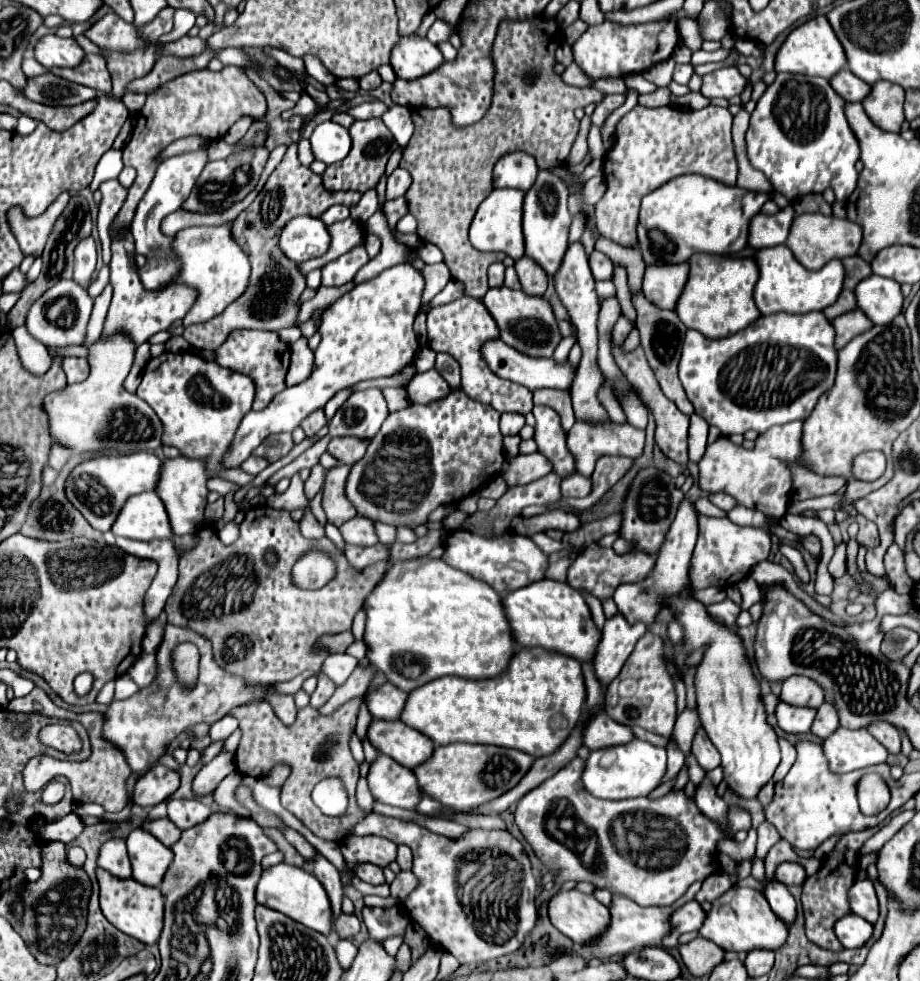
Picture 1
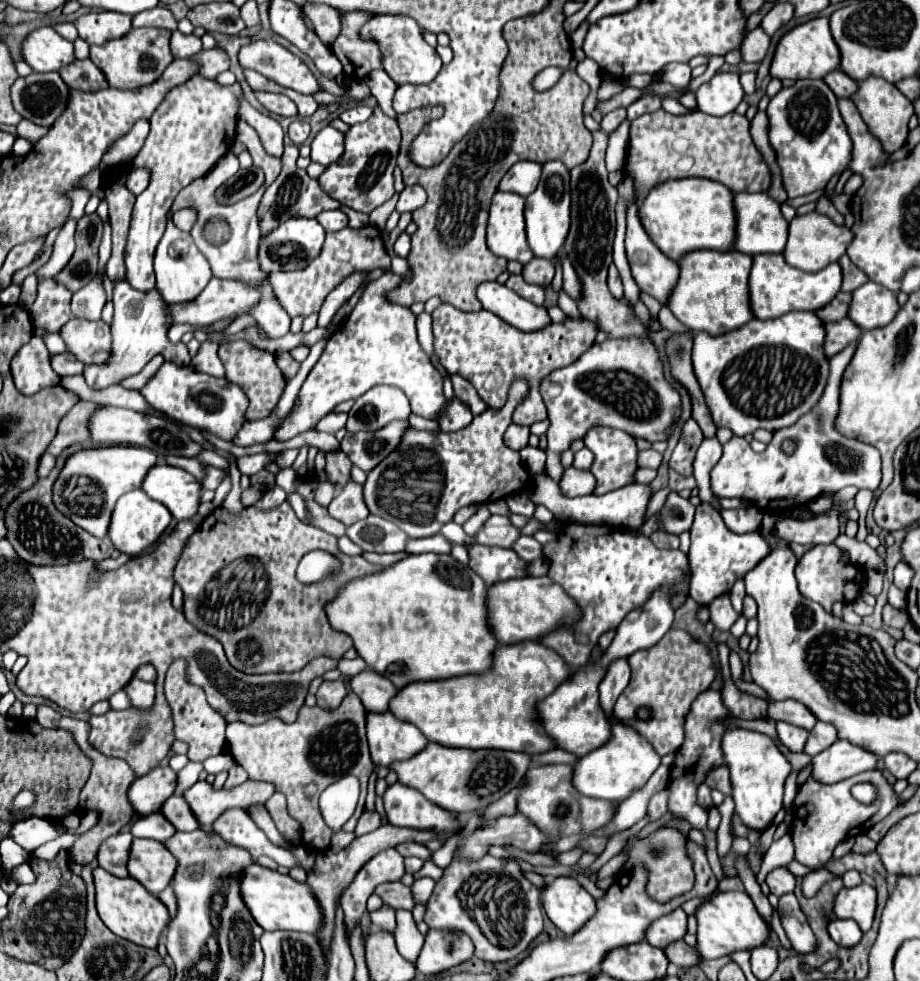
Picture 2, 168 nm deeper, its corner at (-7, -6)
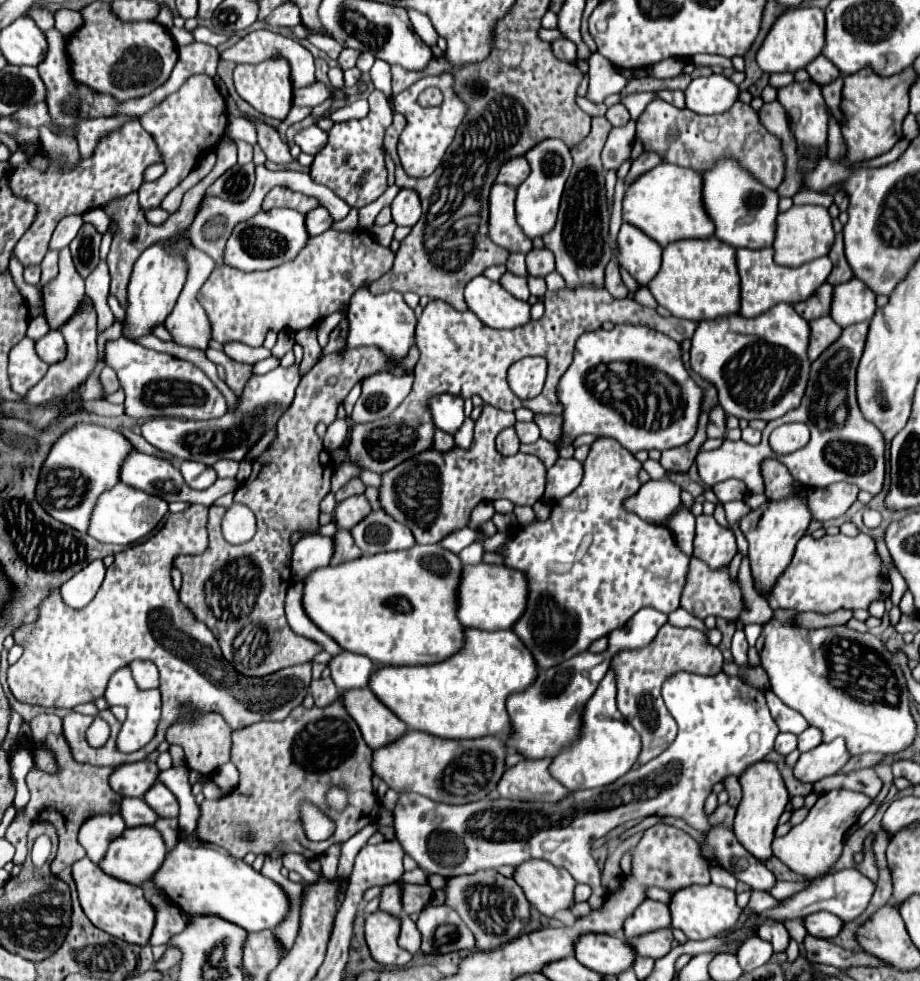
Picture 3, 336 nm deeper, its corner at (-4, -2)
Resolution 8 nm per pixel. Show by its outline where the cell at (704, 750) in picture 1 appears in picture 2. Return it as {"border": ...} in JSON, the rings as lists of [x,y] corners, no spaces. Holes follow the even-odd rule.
{"border":[[[718,767],[714,769],[708,779],[706,779],[706,785],[710,789],[718,789],[722,795],[726,797],[732,797],[732,785],[730,785],[730,775],[728,775],[728,767]]]}

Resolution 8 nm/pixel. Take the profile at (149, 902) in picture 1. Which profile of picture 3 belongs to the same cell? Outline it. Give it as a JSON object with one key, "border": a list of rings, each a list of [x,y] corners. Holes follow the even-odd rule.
{"border":[[[83,857],[79,863],[73,865],[73,879],[77,883],[81,907],[95,927],[99,927],[105,933],[111,933],[113,937],[119,937],[127,943],[135,943],[135,945],[149,943],[149,937],[155,927],[155,909],[145,899],[141,887],[123,883],[121,879],[113,879],[105,871],[99,871],[99,865],[91,863],[91,859],[87,859],[87,857]]]}

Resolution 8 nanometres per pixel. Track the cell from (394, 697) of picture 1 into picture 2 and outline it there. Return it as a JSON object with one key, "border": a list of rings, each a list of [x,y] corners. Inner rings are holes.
{"border":[[[364,669],[350,677],[350,691],[360,697],[366,711],[382,713],[388,709],[388,701],[396,695],[398,689],[384,675],[378,675],[372,669]]]}

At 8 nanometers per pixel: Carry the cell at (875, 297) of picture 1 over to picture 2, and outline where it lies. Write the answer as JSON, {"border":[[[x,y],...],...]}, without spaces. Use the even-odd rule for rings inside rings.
{"border":[[[868,281],[852,293],[848,319],[852,319],[862,331],[870,331],[890,323],[896,313],[896,295],[886,291],[886,287],[878,287],[876,283]]]}

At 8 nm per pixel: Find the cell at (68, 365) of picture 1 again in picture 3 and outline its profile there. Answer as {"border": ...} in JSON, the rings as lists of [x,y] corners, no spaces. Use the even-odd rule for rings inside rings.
{"border":[[[49,331],[43,339],[35,343],[35,349],[37,355],[49,365],[63,361],[63,355],[67,355],[67,345],[61,331]]]}

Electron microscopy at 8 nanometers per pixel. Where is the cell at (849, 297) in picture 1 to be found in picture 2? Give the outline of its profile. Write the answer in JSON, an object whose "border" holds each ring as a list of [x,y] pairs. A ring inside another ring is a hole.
{"border":[[[838,291],[838,295],[822,309],[818,309],[818,317],[822,319],[822,323],[830,323],[830,321],[840,321],[846,317],[846,311],[850,307],[850,293]]]}

